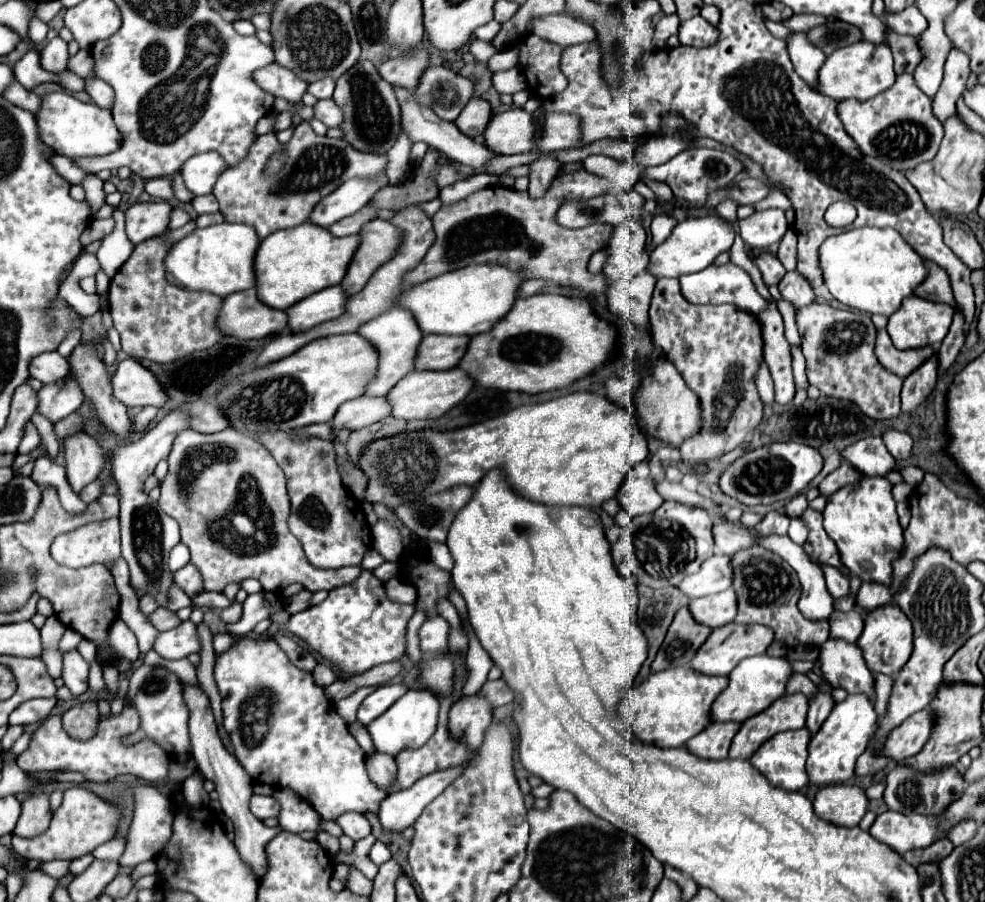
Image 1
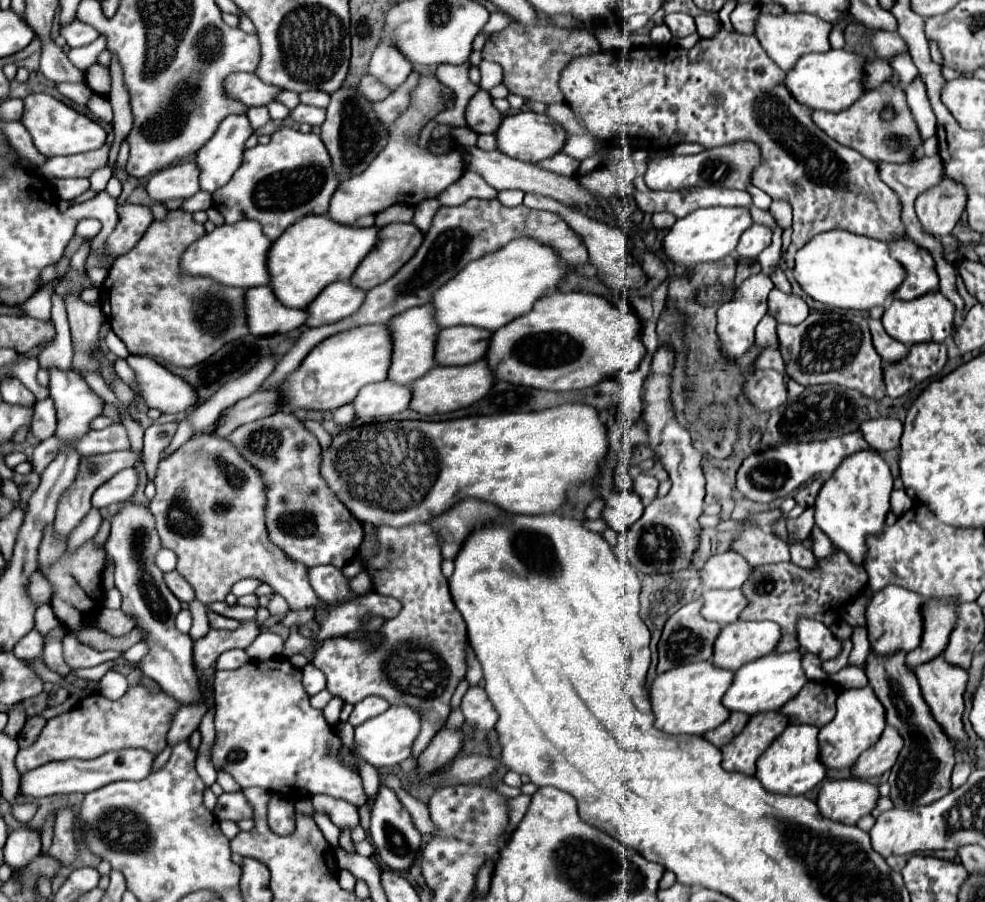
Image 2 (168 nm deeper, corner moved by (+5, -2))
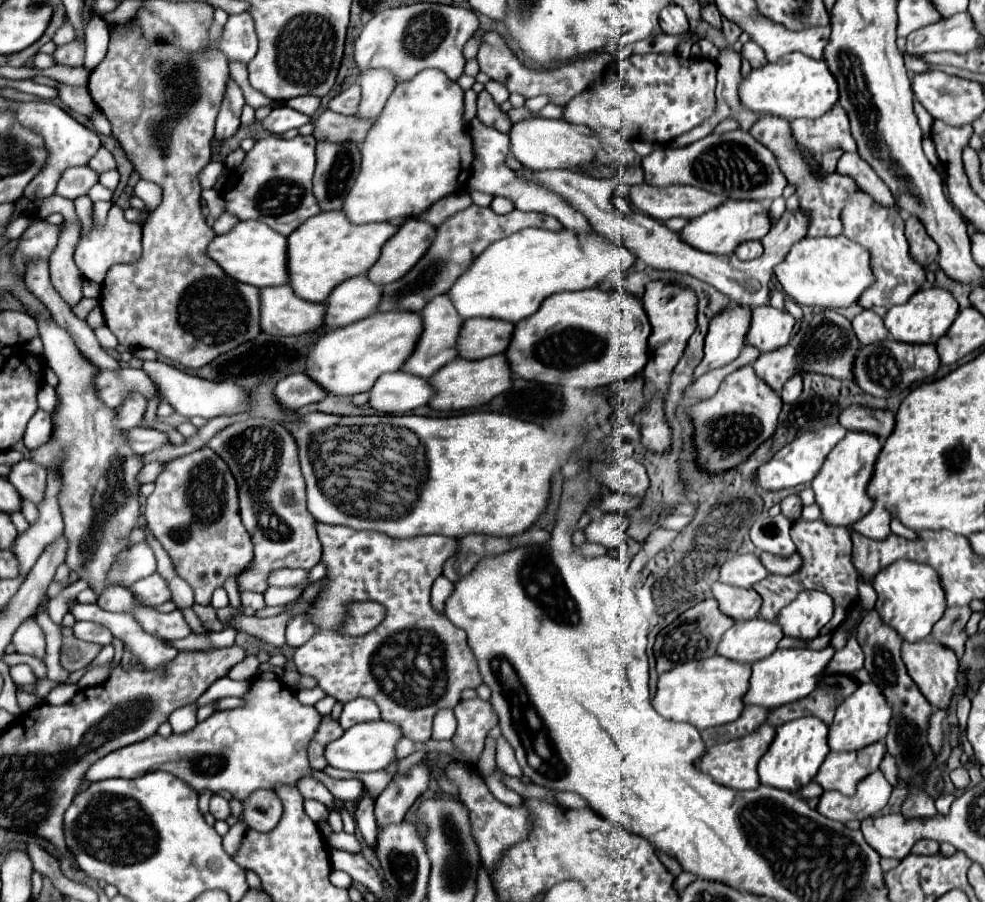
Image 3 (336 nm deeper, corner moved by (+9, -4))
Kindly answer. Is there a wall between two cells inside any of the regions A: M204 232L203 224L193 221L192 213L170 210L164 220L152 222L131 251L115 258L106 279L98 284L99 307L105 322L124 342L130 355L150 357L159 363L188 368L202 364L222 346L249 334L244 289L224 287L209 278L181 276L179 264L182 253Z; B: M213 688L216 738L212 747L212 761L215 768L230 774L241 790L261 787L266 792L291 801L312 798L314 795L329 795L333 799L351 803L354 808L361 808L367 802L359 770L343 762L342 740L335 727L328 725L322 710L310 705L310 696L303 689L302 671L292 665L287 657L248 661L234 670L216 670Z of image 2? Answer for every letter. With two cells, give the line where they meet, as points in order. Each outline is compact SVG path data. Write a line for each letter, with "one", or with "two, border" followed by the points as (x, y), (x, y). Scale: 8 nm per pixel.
A: one
B: one

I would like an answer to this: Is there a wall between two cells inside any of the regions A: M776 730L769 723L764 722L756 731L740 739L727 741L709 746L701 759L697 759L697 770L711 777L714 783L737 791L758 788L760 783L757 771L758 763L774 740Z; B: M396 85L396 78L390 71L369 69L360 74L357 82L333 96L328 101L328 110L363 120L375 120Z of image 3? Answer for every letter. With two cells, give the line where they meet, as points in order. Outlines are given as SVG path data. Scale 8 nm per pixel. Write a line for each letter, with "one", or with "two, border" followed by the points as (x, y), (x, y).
A: one
B: two, border (358, 81), (360, 99), (357, 110), (354, 113), (355, 115)

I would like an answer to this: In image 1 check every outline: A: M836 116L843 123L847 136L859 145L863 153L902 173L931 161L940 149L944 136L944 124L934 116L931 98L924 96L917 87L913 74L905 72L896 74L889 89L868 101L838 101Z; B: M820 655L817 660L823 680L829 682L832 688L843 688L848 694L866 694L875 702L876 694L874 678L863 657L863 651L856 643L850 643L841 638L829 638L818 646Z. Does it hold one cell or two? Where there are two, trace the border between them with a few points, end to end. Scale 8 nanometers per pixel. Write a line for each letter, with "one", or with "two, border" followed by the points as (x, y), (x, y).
A: one
B: one

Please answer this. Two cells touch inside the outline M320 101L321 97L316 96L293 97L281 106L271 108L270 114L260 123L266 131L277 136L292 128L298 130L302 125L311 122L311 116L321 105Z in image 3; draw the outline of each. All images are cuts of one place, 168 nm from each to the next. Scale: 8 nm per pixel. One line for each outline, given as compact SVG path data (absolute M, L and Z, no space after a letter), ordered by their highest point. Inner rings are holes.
M301 96L293 97L293 99L288 100L288 102L283 103L283 105L290 107L291 109L298 110L299 113L313 116L321 105L320 101L321 97Z
M283 104L271 108L270 114L260 121L266 131L277 136L292 128L298 130L299 127L308 122L311 122L311 116L299 113L298 110L291 109Z

